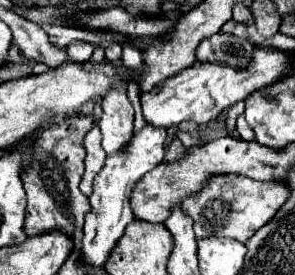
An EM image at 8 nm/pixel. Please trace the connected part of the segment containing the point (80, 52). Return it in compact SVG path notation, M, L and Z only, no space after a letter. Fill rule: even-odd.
M73 42L67 46L67 54L73 62L87 62L93 54L93 46L87 42Z

